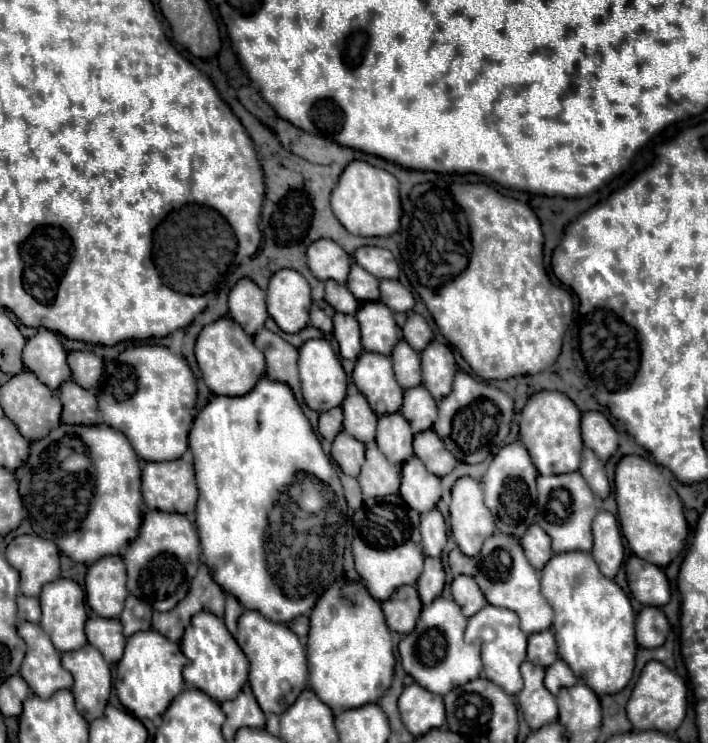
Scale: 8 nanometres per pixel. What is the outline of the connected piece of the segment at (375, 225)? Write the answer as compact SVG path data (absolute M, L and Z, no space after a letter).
M354 160L350 162L334 192L332 192L332 210L340 224L350 232L358 236L390 236L400 226L400 194L398 194L398 180L382 170L374 168L368 162Z

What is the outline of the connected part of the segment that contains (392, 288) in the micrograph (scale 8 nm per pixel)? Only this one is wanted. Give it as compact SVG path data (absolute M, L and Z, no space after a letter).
M382 280L380 294L380 300L392 312L410 312L414 308L414 296L398 280Z

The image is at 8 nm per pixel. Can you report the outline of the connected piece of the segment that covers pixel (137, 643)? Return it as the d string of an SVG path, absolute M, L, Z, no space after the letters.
M136 632L128 638L122 660L116 666L116 692L126 710L136 718L150 718L164 714L170 700L184 690L182 668L186 666L186 656L176 642L170 642L160 632Z

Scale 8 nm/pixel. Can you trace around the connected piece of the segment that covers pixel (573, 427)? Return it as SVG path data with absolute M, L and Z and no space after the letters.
M538 392L534 394L520 414L520 438L528 448L534 466L542 476L558 472L576 472L580 466L582 436L580 436L580 410L562 392Z

